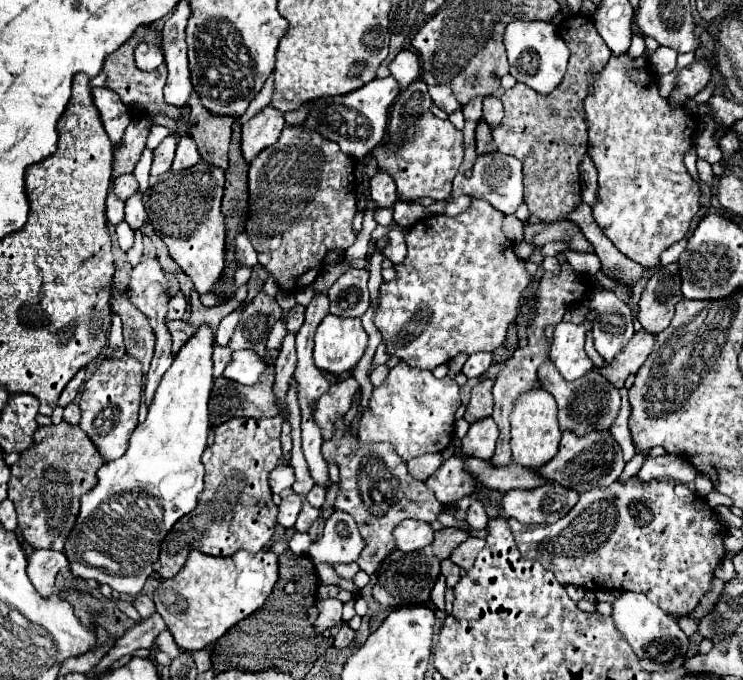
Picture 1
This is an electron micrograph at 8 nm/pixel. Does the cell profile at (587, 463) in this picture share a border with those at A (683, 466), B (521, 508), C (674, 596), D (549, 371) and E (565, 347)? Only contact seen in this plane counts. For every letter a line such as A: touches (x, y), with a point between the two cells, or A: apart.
A: apart
B: touches (566, 487)
C: touches (596, 487)
D: touches (585, 432)
E: apart

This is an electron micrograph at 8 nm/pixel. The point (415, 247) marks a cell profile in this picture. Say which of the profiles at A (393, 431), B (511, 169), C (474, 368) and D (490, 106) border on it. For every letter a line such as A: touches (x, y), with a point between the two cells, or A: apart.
A: touches (416, 367)
B: touches (490, 204)
C: touches (480, 351)
D: apart

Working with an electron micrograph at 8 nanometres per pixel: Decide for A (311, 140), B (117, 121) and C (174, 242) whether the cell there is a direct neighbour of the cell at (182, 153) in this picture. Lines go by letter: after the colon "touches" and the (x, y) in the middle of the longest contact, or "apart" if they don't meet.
A: apart
B: apart
C: touches (186, 168)

